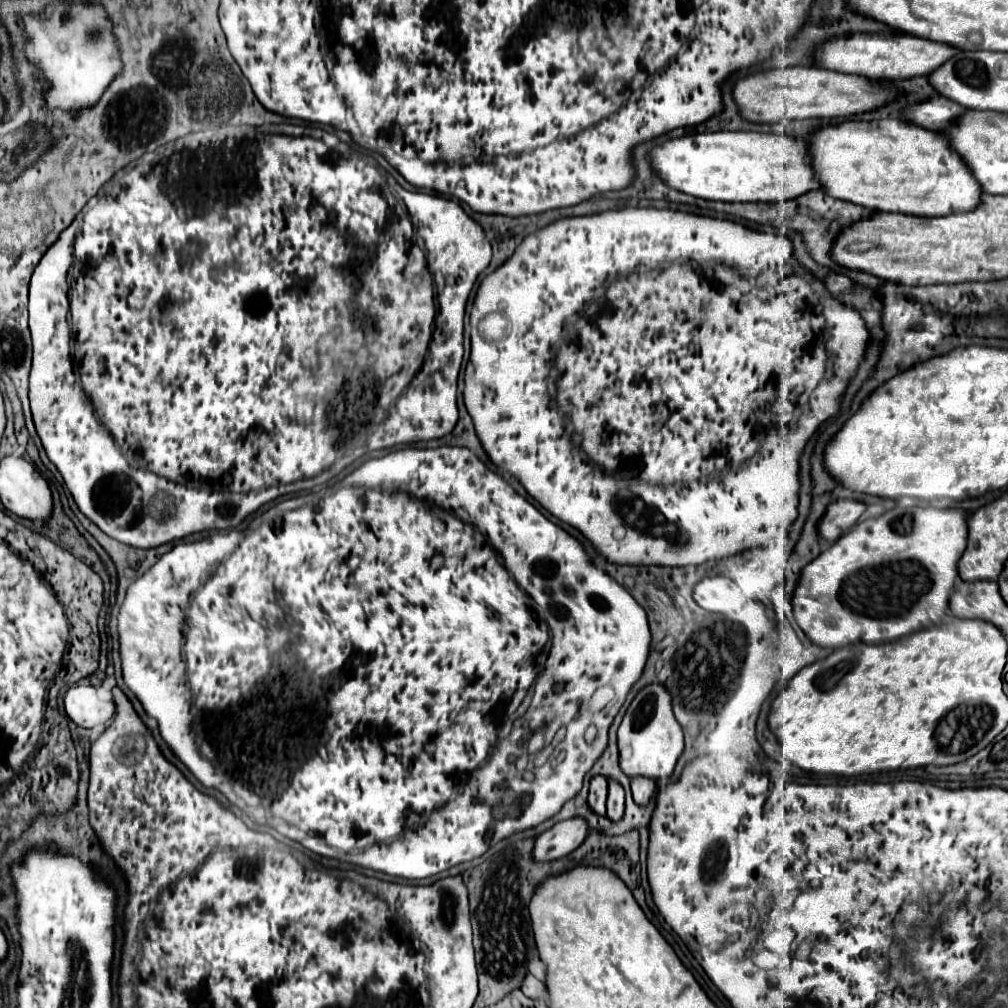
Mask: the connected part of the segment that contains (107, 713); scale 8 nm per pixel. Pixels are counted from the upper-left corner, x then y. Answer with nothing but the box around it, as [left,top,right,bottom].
[65,687,115,727]

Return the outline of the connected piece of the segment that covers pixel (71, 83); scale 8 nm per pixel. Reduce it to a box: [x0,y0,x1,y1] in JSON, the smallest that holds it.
[19,3,123,109]

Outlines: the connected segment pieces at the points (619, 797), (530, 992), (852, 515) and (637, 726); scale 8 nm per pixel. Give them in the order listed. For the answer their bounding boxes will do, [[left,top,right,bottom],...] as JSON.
[[607,779,625,821],[521,973,545,999],[819,499,867,541],[617,683,683,781]]

